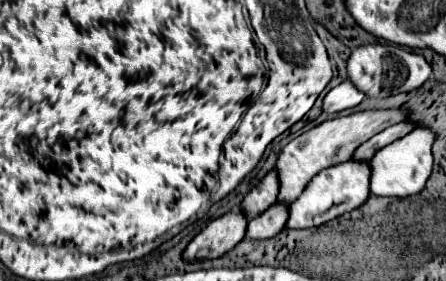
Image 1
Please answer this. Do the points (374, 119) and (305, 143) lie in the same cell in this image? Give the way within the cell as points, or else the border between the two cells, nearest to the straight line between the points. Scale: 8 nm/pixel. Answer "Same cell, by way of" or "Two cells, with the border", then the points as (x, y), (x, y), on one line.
Same cell, by way of (339, 139)

